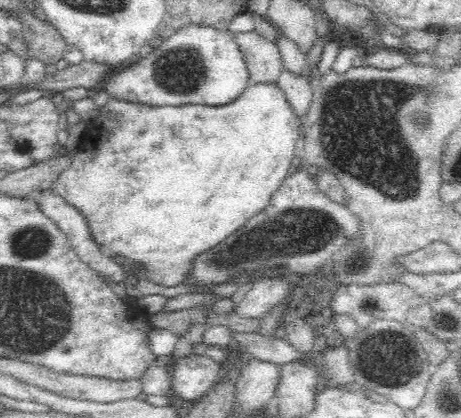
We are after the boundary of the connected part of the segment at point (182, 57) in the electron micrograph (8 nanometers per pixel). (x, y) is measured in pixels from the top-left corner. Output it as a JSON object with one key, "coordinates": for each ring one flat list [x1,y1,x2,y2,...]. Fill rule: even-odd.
{"coordinates":[[186,26,174,34,162,36,160,46,136,64,116,74,110,72,100,90,106,90,110,100,150,108,226,108,228,104,234,104,250,84,248,64,228,30,220,32,208,26]]}

